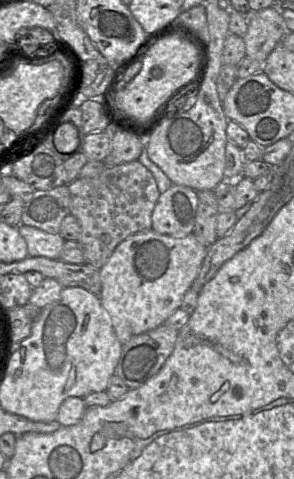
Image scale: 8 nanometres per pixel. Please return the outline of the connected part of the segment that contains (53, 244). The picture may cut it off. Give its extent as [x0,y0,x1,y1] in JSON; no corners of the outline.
[18,224,65,259]

